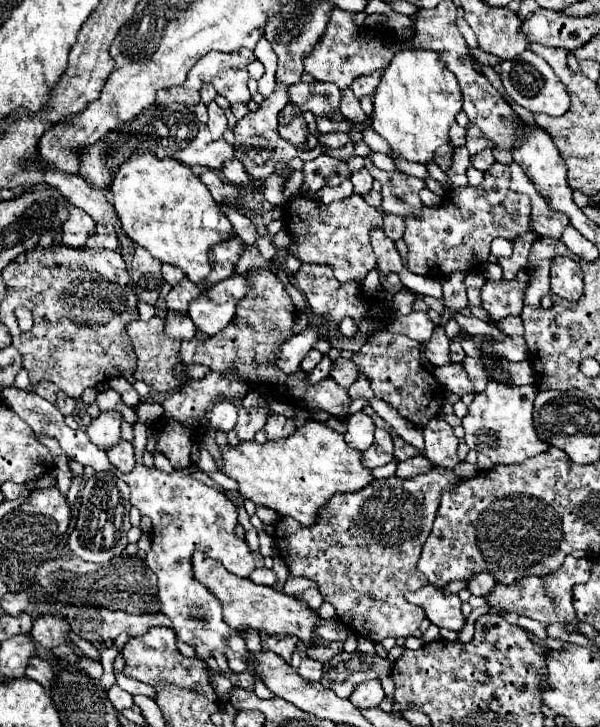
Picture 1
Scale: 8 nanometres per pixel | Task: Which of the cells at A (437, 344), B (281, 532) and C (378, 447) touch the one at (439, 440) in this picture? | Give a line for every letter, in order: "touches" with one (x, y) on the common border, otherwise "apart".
A: apart
B: touches (442, 468)
C: apart

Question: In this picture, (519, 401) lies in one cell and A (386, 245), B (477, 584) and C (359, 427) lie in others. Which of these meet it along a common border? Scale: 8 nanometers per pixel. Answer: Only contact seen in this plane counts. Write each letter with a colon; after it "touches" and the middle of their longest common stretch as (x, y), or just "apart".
A: apart
B: apart
C: apart

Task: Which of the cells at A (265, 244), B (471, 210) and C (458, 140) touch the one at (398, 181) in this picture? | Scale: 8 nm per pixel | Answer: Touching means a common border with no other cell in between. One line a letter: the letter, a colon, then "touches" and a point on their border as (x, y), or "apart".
A: apart
B: touches (414, 215)
C: apart

